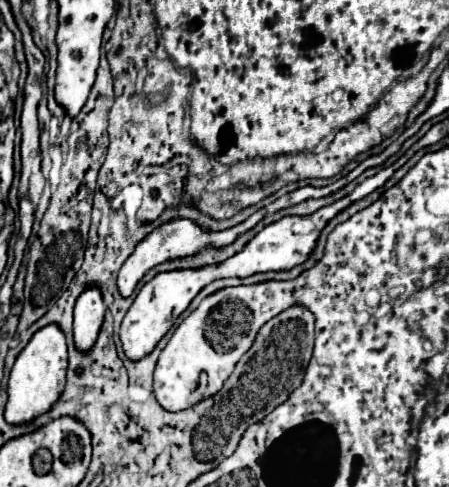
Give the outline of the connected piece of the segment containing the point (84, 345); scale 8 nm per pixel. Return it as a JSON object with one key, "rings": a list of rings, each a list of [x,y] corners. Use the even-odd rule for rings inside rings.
{"rings":[[[86,287],[80,297],[76,299],[74,307],[74,341],[80,351],[88,351],[96,335],[100,331],[100,325],[104,321],[104,301],[98,287]]]}

